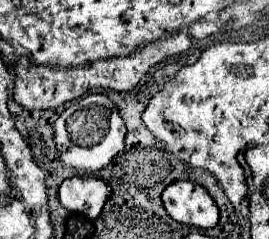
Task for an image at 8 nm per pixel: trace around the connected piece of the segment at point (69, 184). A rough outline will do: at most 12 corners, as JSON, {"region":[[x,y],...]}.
{"region":[[73,175],[59,187],[61,205],[97,219],[111,187]]}

